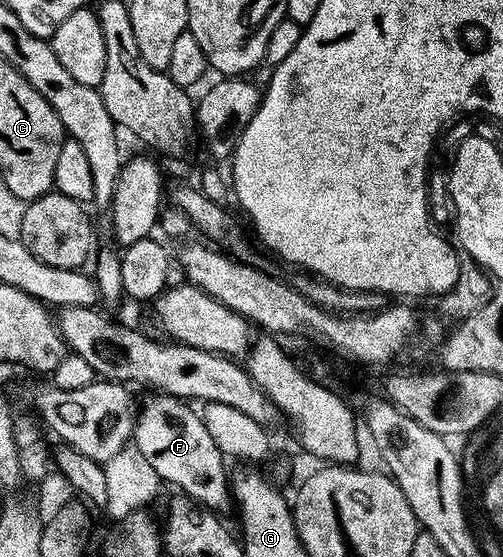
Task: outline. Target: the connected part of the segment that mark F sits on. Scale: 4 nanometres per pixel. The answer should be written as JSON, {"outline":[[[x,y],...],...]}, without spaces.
{"outline":[[[149,394],[145,405],[140,405],[133,422],[132,443],[142,452],[143,457],[151,462],[152,469],[158,474],[158,478],[166,485],[174,484],[178,493],[188,496],[200,505],[204,505],[210,511],[221,514],[225,507],[231,504],[231,476],[225,473],[226,457],[215,446],[215,438],[211,438],[207,426],[201,421],[198,409],[190,406],[180,396],[167,396],[164,394]]]}

